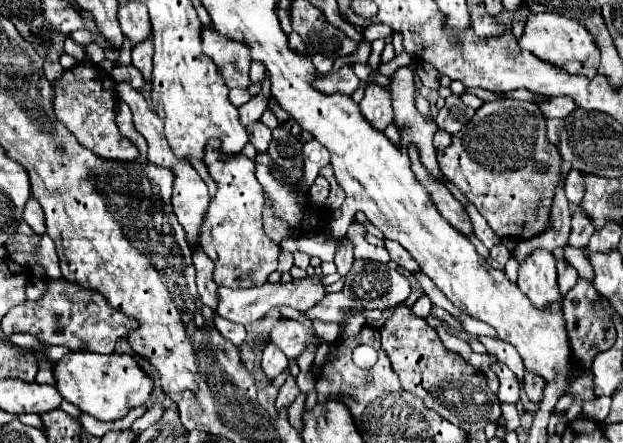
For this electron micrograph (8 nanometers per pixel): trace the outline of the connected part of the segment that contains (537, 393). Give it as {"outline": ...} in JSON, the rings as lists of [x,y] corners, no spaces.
{"outline":[[[528,371],[524,373],[524,391],[530,401],[540,403],[544,399],[544,387],[546,387],[546,381],[542,377],[536,377],[534,373],[528,373]]]}

